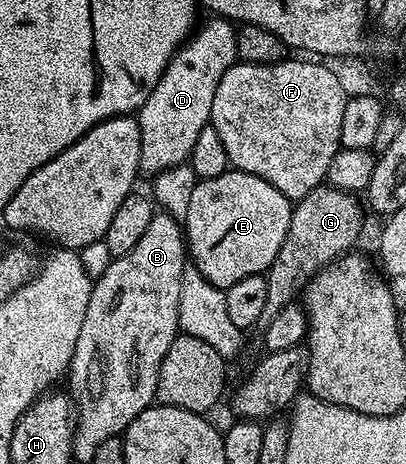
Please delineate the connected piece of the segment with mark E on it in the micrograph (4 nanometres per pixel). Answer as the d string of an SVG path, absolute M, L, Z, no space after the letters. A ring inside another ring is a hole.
M227 171L217 178L197 180L194 192L190 195L190 207L182 219L191 264L210 283L223 290L238 283L238 279L246 279L246 275L267 274L290 231L292 206L293 202L282 195L278 187L266 183L266 179L258 179L258 175Z

